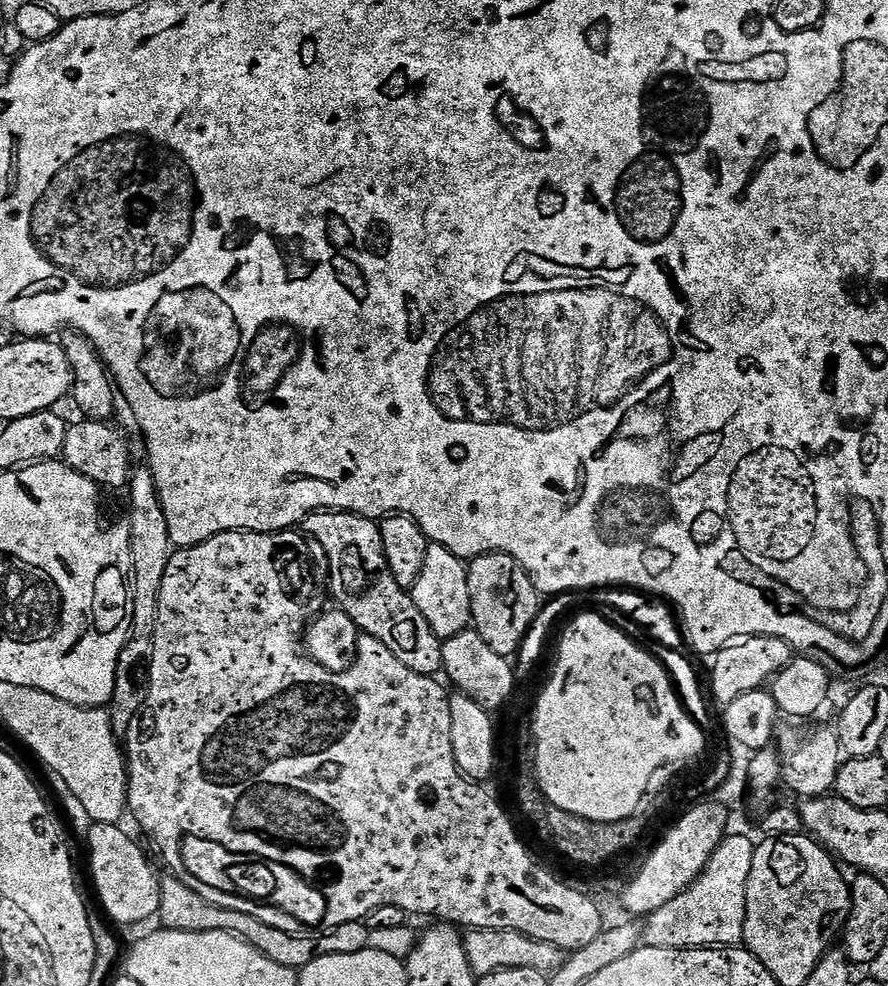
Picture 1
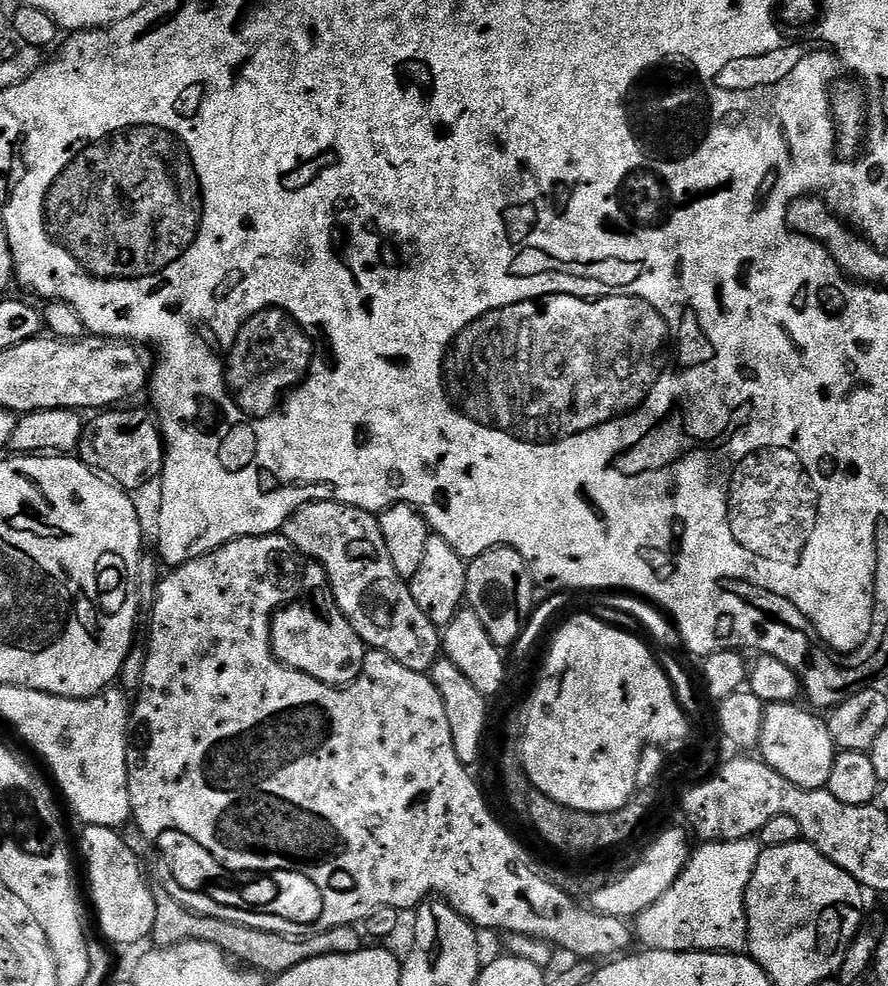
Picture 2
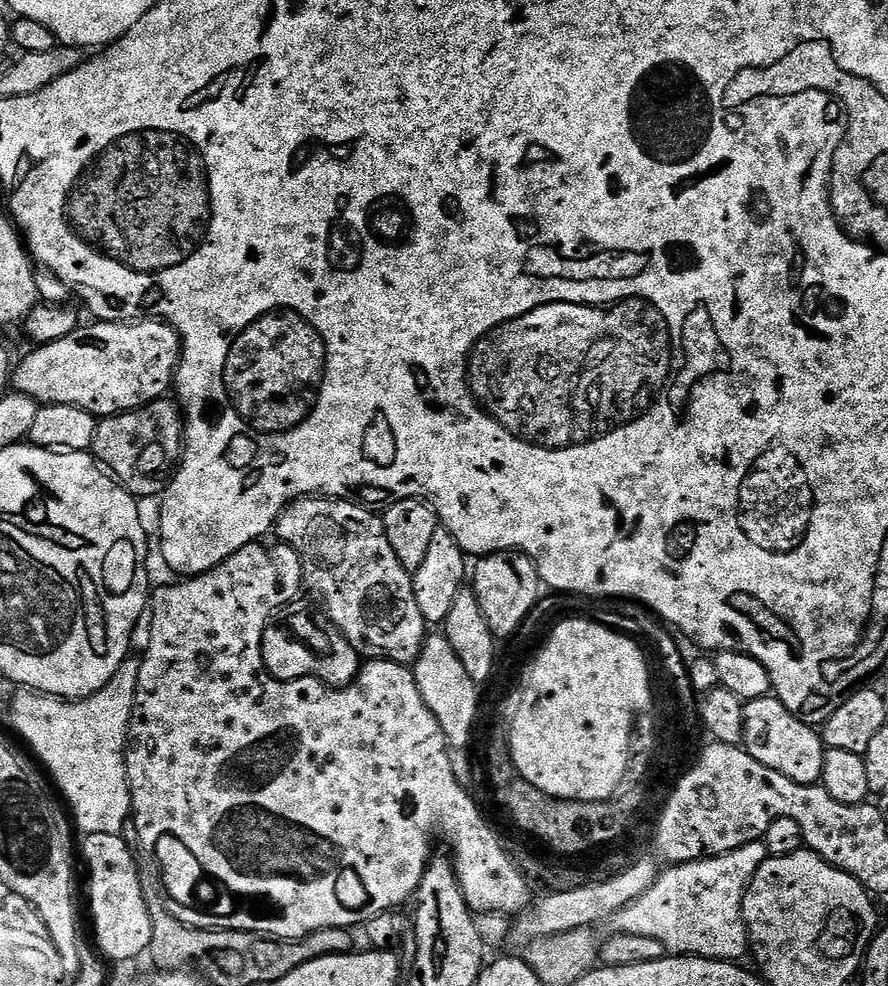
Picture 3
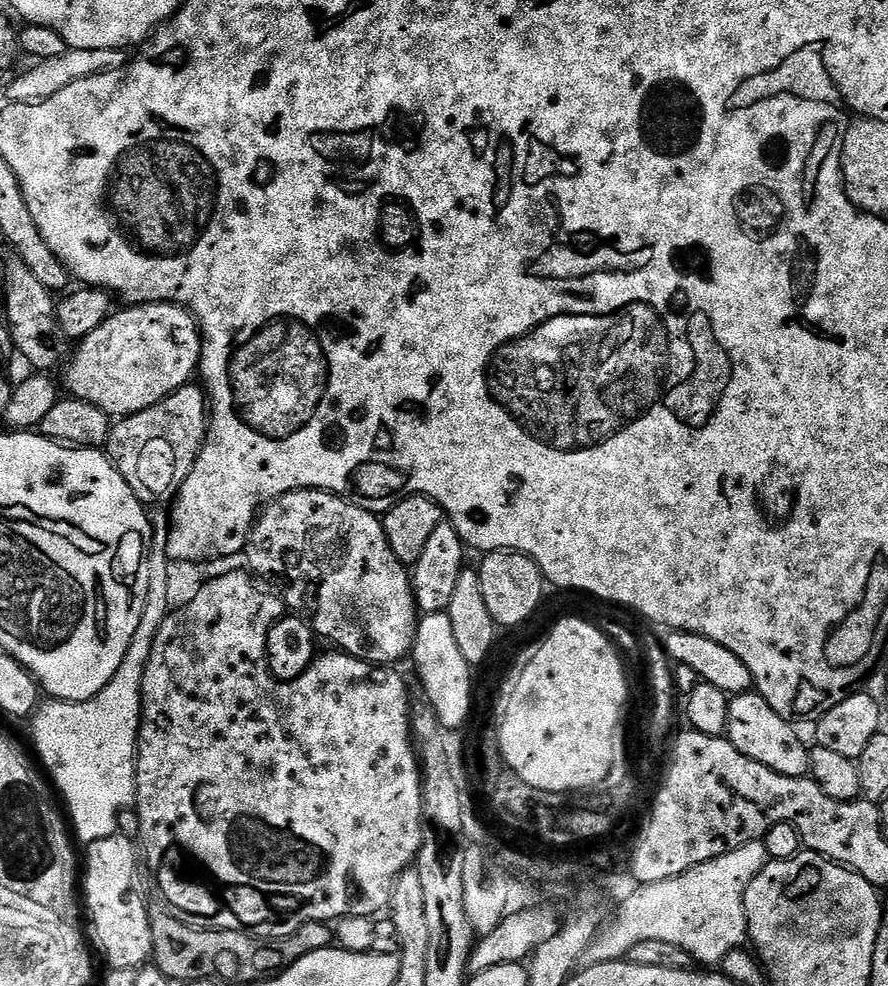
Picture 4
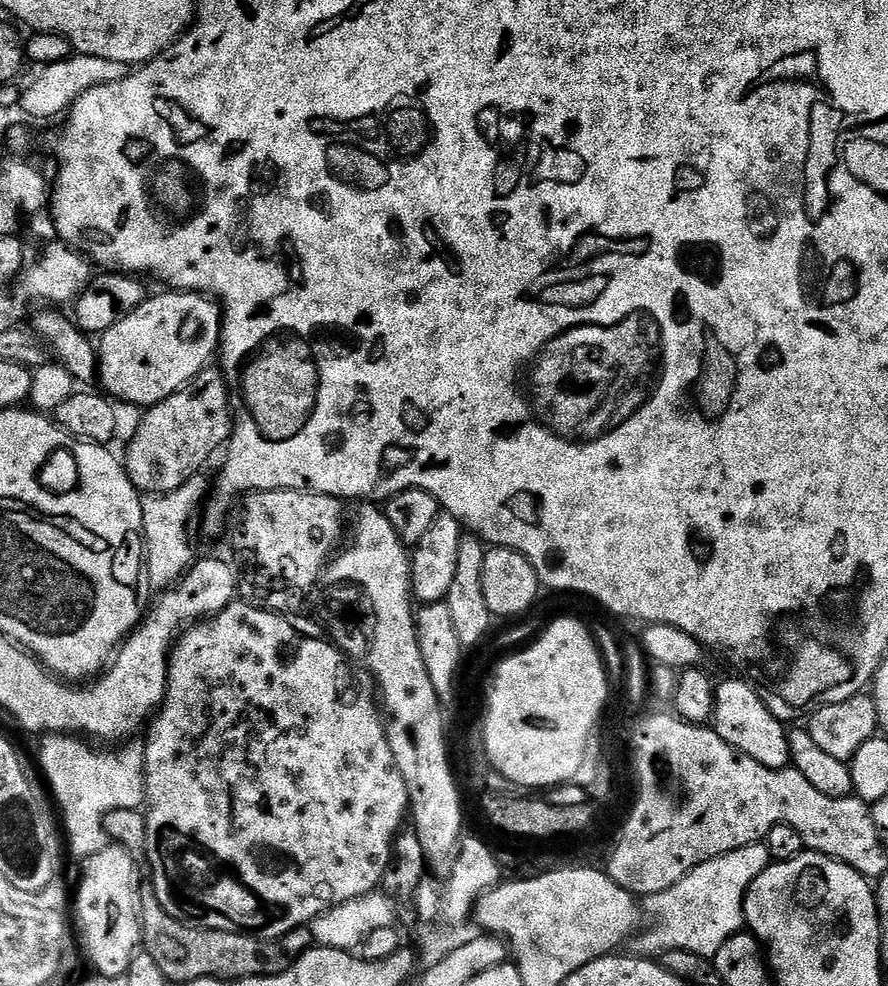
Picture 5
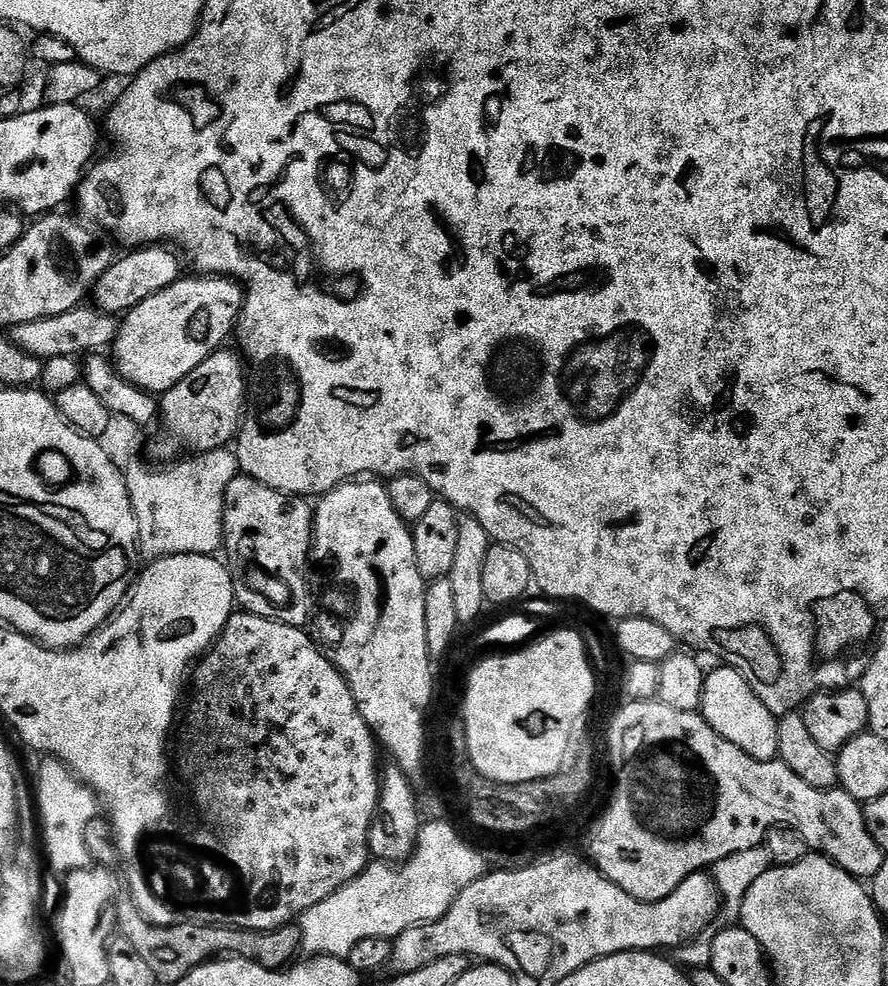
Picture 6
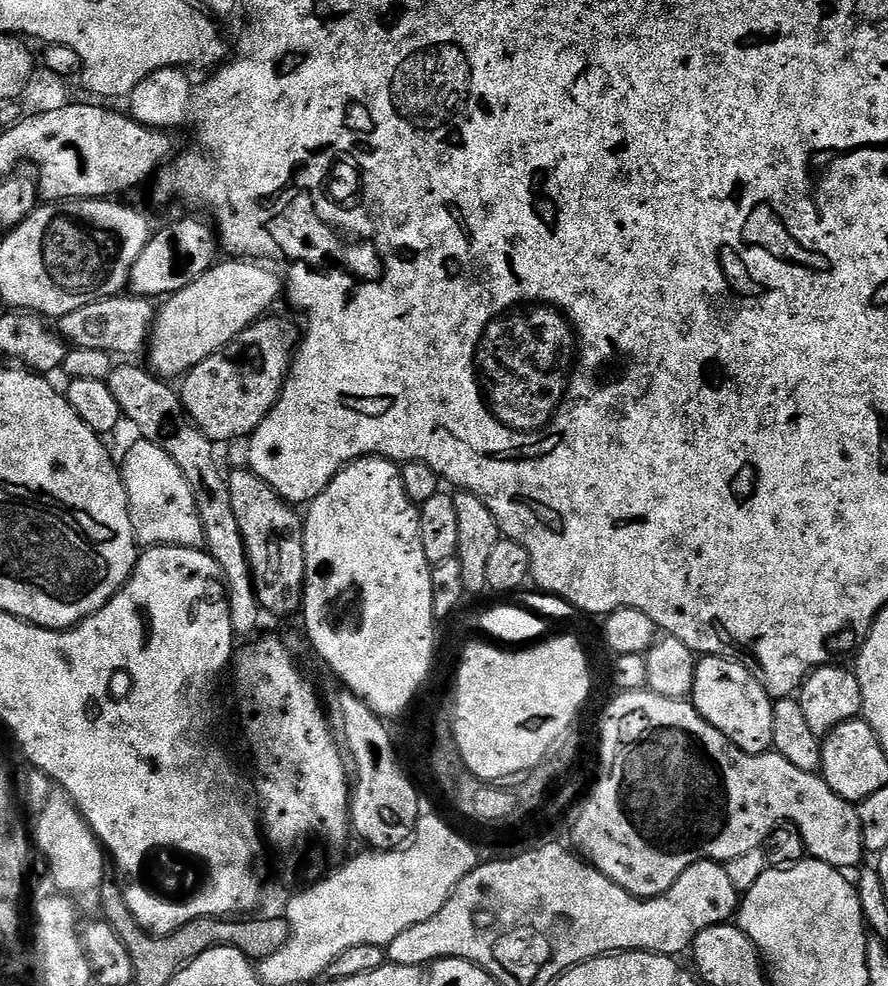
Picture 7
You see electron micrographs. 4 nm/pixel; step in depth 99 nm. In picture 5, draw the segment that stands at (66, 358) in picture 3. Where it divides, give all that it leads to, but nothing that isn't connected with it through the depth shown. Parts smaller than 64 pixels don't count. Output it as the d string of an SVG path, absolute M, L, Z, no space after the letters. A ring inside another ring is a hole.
M164 290L161 296L149 295L145 299L142 306L138 306L138 310L134 310L130 314L126 314L126 318L122 318L114 326L110 326L110 330L102 333L98 340L98 380L102 385L103 391L107 393L113 401L121 402L125 400L128 404L137 404L140 410L147 410L152 405L162 402L166 398L170 398L179 392L181 388L188 385L200 372L209 367L213 363L214 357L217 355L220 342L220 322L222 319L222 309L215 299L209 298L207 295L199 292L181 292L179 290Z

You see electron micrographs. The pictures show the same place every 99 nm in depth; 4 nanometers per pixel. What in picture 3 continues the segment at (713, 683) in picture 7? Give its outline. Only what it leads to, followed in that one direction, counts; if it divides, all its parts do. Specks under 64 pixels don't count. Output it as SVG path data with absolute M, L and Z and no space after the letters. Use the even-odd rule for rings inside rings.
M775 695L745 703L742 744L755 760L762 762L762 766L770 766L770 770L778 770L778 774L786 774L786 778L799 784L820 784L826 751L821 733L805 720L790 714Z

